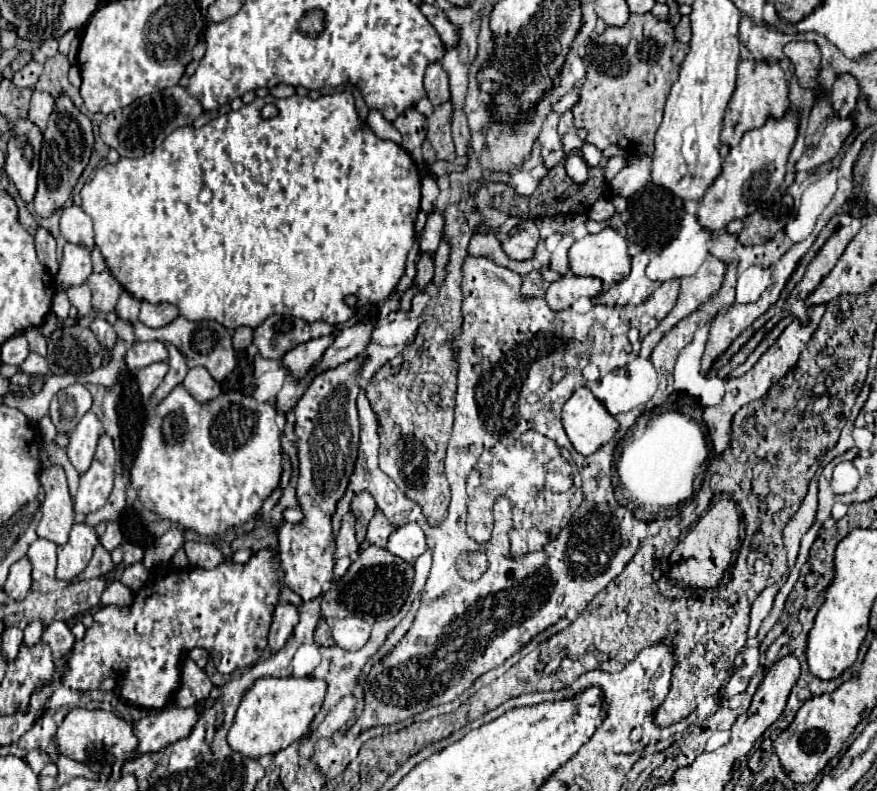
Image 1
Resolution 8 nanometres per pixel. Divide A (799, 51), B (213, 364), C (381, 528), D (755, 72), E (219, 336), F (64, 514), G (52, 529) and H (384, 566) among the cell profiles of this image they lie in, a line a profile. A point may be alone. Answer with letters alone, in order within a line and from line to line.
A
B E
C
D
F G
H

